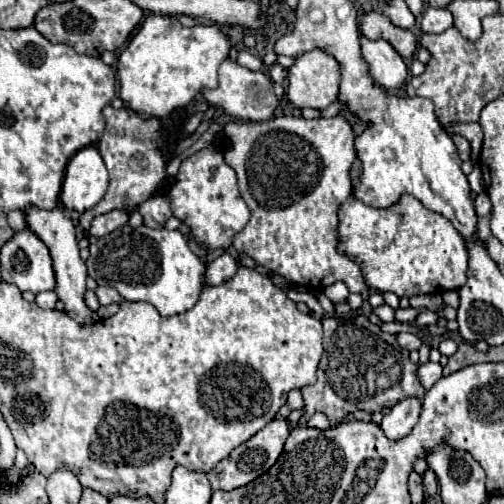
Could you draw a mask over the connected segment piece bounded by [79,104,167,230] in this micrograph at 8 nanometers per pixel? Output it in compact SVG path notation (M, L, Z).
M111 104L103 108L103 116L107 120L107 130L99 140L97 150L103 156L105 166L109 170L109 188L97 206L81 214L79 222L85 230L91 226L91 220L99 214L107 214L111 210L133 212L141 202L151 198L165 180L167 162L161 122L157 118L141 118L127 108L115 110Z

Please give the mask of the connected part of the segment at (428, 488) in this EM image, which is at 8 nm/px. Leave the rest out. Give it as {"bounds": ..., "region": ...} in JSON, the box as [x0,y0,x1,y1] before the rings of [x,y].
{"bounds":[423,468,437,496],"region":[[[427,468],[425,472],[423,472],[423,486],[425,486],[425,492],[429,494],[429,496],[435,496],[437,494],[437,478],[435,478],[435,474]]]}

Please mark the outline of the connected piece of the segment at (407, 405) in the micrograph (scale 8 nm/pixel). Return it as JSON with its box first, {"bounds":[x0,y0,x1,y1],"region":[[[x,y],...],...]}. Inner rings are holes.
{"bounds":[381,398,421,442],"region":[[[405,398],[397,406],[393,406],[387,416],[383,416],[381,430],[391,442],[397,442],[399,438],[411,434],[415,422],[419,422],[419,414],[421,414],[421,400]]]}

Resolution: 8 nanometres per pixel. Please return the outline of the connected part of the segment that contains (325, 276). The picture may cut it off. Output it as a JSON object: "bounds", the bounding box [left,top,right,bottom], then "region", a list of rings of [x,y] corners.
{"bounds":[225,116,367,292],"region":[[[283,116],[283,118],[271,118],[267,122],[227,122],[225,126],[225,134],[229,140],[229,150],[225,152],[225,162],[237,172],[239,178],[239,192],[245,200],[245,204],[251,210],[251,220],[245,226],[243,232],[239,232],[235,236],[235,250],[253,258],[257,264],[269,268],[271,272],[283,276],[287,282],[293,282],[295,286],[303,286],[303,288],[315,288],[321,290],[325,286],[331,286],[333,282],[345,282],[347,288],[351,292],[363,292],[367,288],[363,272],[361,272],[361,264],[351,260],[349,256],[337,252],[339,246],[339,234],[337,234],[337,208],[341,202],[345,202],[351,196],[351,164],[355,160],[355,148],[353,148],[353,140],[355,140],[355,132],[351,128],[351,124],[343,118],[343,116],[335,116],[335,118],[317,118],[317,120],[305,120],[305,118],[295,118],[295,116]]]}

